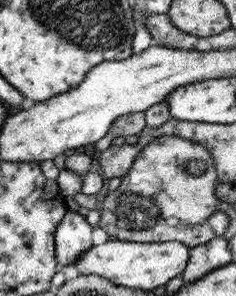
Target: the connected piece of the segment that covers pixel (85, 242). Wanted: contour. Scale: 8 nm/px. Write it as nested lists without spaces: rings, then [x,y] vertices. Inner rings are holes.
[[[67,211],[54,233],[54,258],[58,270],[73,265],[92,245],[92,228],[86,218]]]

